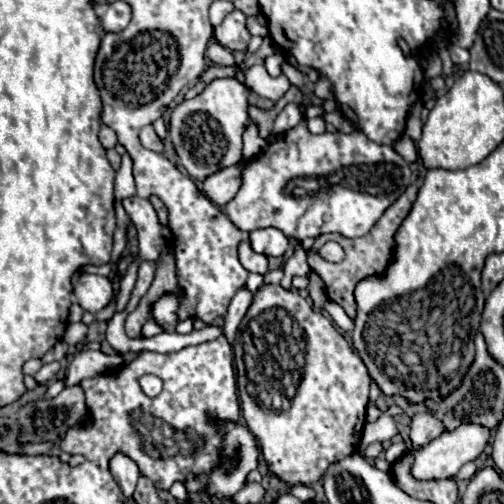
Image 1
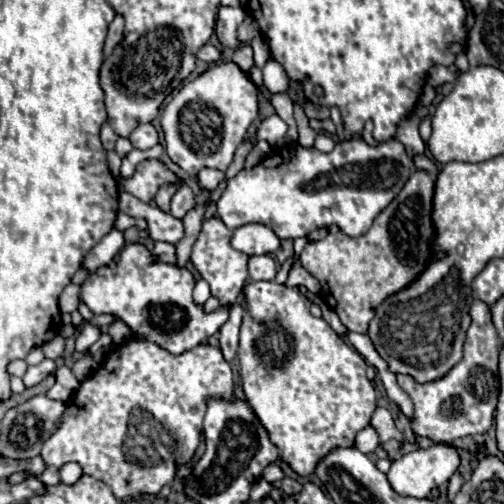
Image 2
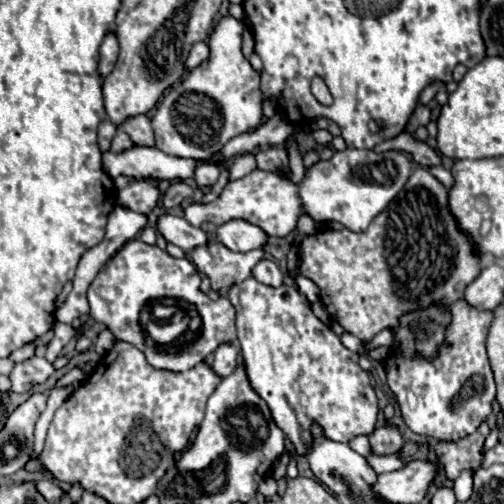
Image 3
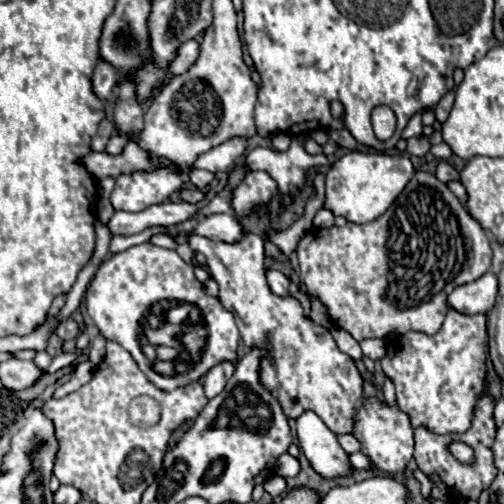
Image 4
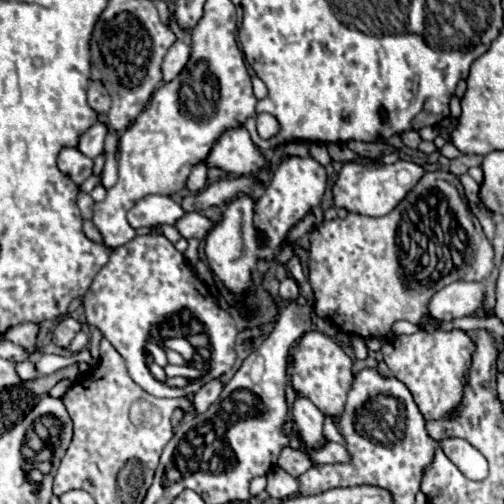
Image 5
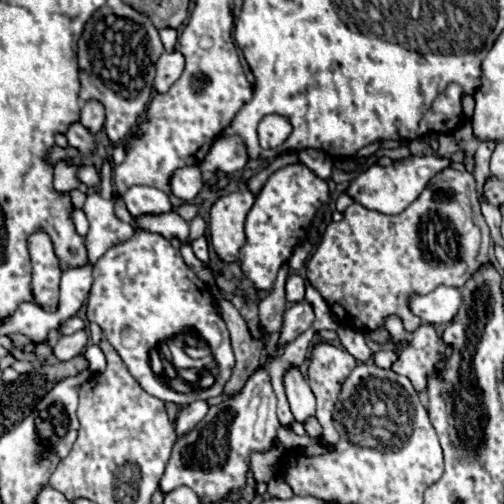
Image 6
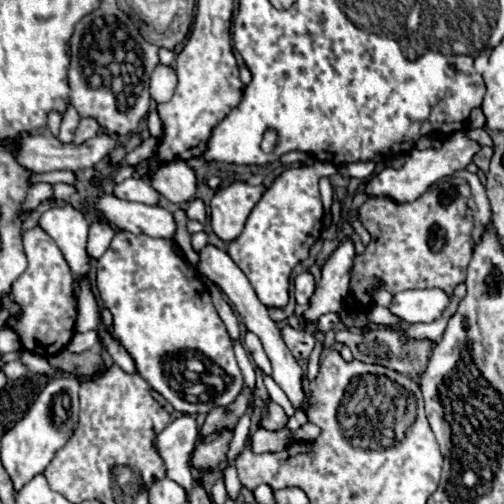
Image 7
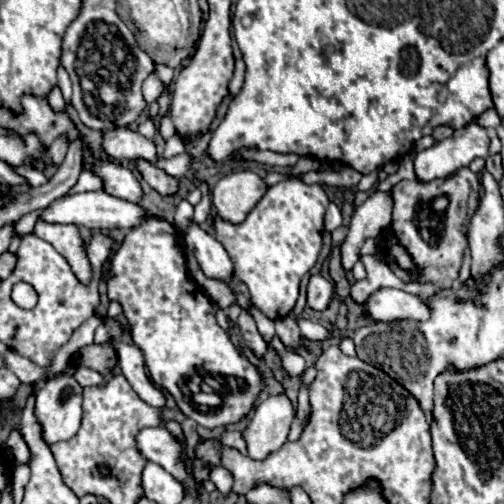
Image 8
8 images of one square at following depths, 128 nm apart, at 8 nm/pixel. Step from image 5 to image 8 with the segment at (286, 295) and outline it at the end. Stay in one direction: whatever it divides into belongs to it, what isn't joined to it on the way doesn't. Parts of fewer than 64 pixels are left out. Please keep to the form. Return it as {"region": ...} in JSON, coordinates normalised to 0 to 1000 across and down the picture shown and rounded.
{"region":[[[619,548],[611,560],[611,607],[619,615],[643,619],[647,611],[655,611],[663,579],[667,579],[667,571],[655,556],[643,556],[635,548]]]}

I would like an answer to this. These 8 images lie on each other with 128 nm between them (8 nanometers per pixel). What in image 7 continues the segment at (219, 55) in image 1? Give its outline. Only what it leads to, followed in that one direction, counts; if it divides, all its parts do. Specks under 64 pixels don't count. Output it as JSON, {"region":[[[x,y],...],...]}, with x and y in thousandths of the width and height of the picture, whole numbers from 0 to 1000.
{"region":[[[313,127],[310,139],[302,143],[302,155],[298,155],[298,190],[302,190],[302,198],[313,202],[313,206],[333,202],[345,187],[345,175],[349,175],[349,143],[333,131]]]}

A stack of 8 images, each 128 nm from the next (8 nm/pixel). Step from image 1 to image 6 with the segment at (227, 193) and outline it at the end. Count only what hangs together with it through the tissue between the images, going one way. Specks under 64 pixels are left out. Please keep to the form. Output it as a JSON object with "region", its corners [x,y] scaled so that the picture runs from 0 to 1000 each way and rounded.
{"region":[[[369,329],[369,333],[353,333],[341,345],[337,357],[337,381],[361,397],[361,401],[381,401],[385,389],[397,381],[401,373],[401,349],[397,349],[397,333],[393,329]]]}

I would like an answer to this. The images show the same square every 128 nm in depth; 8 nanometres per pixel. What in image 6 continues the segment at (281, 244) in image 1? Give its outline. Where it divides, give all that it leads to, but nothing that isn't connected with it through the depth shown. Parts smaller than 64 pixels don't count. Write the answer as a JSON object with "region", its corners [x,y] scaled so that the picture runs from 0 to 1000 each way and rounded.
{"region":[[[349,421],[270,429],[266,444],[278,456],[286,456],[286,460],[302,460],[302,464],[325,468],[329,476],[341,476],[341,472],[369,476],[373,472],[373,440],[361,429],[353,429]]]}

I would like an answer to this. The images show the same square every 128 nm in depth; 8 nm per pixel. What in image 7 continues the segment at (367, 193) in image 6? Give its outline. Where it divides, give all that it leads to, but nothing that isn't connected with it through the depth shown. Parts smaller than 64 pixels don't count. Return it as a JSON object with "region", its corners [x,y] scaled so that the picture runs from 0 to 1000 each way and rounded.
{"region":[[[921,258],[901,262],[885,282],[877,282],[873,294],[849,294],[849,298],[817,298],[806,310],[806,325],[798,333],[762,333],[754,345],[746,345],[730,365],[726,381],[738,389],[774,389],[786,401],[817,401],[833,385],[841,385],[861,361],[897,349],[909,337],[921,337],[937,313],[956,298],[948,282],[940,282]]]}

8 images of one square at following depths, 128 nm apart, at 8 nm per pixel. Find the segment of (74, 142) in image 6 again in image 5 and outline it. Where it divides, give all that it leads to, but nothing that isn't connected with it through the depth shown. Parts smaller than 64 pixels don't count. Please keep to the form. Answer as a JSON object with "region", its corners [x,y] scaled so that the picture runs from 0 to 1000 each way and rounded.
{"region":[[[190,242],[187,250],[179,250],[179,254],[159,270],[151,294],[155,294],[167,310],[175,310],[175,313],[190,313],[190,310],[202,306],[202,298],[206,298],[206,270],[210,270],[210,262],[214,262],[210,250],[198,246],[198,242]]]}

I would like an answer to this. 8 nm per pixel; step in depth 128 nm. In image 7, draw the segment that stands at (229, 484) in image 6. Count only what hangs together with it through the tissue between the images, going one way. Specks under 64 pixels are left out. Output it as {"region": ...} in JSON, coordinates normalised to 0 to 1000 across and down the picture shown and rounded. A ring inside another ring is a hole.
{"region":[[[536,798],[532,802],[532,829],[520,833],[520,845],[528,853],[556,853],[556,849],[563,849],[567,833],[571,833],[571,825],[563,821],[563,813],[548,798]],[[444,853],[437,861],[421,861],[405,873],[397,873],[381,897],[377,921],[389,933],[425,933],[433,929],[444,913],[448,913],[448,893],[452,893],[452,877],[460,869],[460,857]]]}

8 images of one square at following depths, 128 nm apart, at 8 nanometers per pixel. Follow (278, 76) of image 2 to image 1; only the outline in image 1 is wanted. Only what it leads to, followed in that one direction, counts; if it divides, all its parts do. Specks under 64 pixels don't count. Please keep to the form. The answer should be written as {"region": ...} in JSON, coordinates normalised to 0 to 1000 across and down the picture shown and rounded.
{"region":[[[536,107],[528,119],[524,119],[524,131],[532,139],[536,151],[556,151],[560,147],[560,123],[563,123],[563,111],[560,107]]]}

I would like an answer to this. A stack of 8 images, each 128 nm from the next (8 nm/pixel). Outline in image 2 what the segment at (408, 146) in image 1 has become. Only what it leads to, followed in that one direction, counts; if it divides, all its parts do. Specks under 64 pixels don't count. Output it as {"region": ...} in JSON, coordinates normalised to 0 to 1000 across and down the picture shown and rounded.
{"region":[[[825,310],[821,313],[821,329],[825,333],[833,333],[833,337],[845,337],[845,341],[853,341],[861,353],[869,349],[869,329],[865,329],[865,321],[853,313],[853,310]]]}

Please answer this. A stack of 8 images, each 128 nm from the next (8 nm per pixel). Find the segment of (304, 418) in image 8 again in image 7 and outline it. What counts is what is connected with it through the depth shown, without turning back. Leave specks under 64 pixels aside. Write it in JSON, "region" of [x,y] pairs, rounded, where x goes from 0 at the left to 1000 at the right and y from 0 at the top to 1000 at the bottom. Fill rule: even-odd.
{"region":[[[641,661],[625,665],[627,683],[611,710],[609,750],[617,756],[633,742],[635,702],[643,687],[645,667]],[[512,847],[498,873],[500,893],[510,901],[556,897],[565,893],[577,875],[583,875],[583,857],[563,849],[563,859],[538,859],[520,847]]]}

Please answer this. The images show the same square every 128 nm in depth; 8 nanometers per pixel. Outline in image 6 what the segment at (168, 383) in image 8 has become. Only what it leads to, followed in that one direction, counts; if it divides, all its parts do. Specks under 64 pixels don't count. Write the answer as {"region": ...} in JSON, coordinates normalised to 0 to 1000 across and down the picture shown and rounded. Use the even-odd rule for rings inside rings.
{"region":[[[266,460],[254,476],[246,476],[246,484],[214,492],[214,500],[187,528],[187,563],[175,587],[171,623],[179,639],[190,639],[206,655],[210,675],[238,702],[274,762],[294,782],[325,798],[373,806],[389,794],[411,796],[440,782],[444,762],[460,746],[464,698],[456,663],[440,627],[433,623],[417,575],[365,524],[357,500],[341,492],[341,484],[317,464]],[[361,659],[381,659],[385,667],[401,671],[421,694],[433,744],[413,772],[393,770],[367,782],[345,778],[337,766],[325,766],[325,754],[298,730],[298,694]]]}

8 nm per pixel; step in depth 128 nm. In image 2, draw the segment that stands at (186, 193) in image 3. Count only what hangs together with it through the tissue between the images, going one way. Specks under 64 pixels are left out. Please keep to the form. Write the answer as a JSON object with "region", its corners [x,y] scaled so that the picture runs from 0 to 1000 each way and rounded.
{"region":[[[329,365],[325,373],[317,373],[313,377],[313,385],[310,385],[310,405],[313,405],[313,413],[317,417],[325,417],[325,421],[337,421],[337,397],[341,397],[341,389],[349,385],[349,365]]]}

